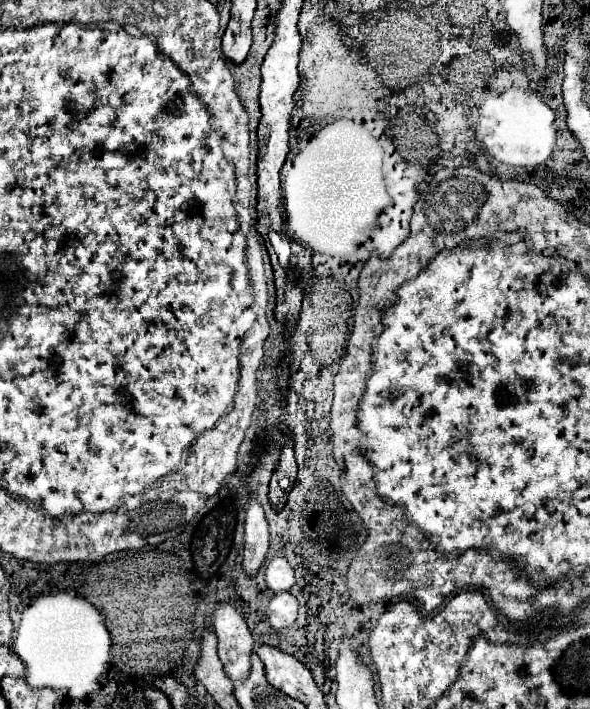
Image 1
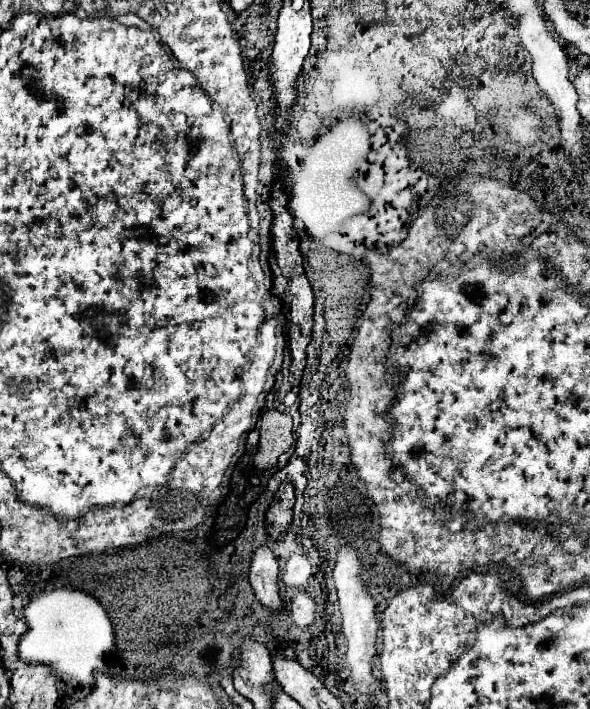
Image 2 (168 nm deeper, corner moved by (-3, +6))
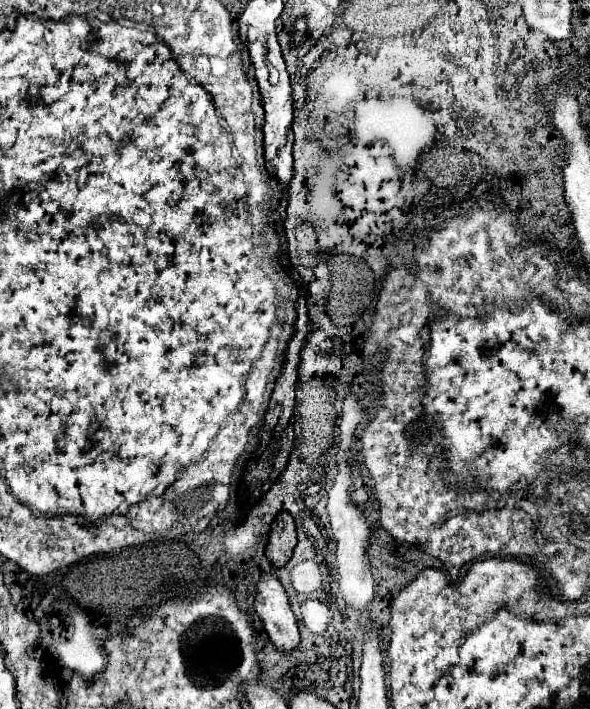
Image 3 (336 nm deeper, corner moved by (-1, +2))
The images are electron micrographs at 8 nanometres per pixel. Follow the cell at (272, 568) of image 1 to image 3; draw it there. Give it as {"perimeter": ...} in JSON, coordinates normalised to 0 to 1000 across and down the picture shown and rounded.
{"perimeter":[[[529,790],[508,793],[495,801],[495,827],[502,835],[525,838],[539,832],[542,824],[546,824],[546,812],[542,812],[542,798],[536,793]]]}

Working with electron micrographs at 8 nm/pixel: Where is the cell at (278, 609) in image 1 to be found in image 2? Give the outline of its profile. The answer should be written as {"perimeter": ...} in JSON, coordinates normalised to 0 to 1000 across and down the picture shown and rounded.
{"perimeter":[[[508,835],[488,846],[485,858],[495,866],[502,883],[525,883],[536,872],[536,849],[519,835]]]}

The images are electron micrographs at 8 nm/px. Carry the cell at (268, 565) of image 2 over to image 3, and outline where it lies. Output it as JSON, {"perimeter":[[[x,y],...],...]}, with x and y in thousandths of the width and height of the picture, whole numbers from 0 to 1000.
{"perimeter":[[[444,810],[437,821],[437,838],[431,843],[431,860],[444,872],[447,889],[468,914],[495,917],[508,906],[488,841],[464,810]]]}

